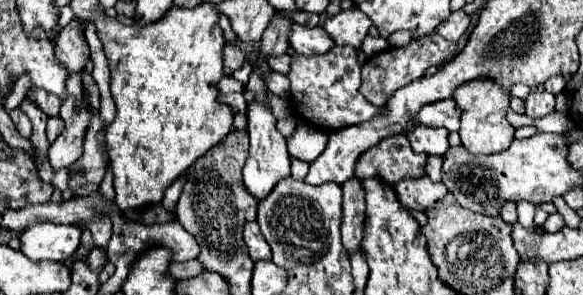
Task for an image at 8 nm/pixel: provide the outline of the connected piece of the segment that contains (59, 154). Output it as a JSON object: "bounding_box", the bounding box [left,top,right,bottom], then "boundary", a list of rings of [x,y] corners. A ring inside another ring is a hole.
{"bounding_box":[47,103,89,171],"boundary":[[[63,103],[61,119],[65,121],[65,131],[51,143],[47,151],[47,159],[55,171],[73,165],[81,157],[85,131],[89,127],[89,111],[75,111]]]}

